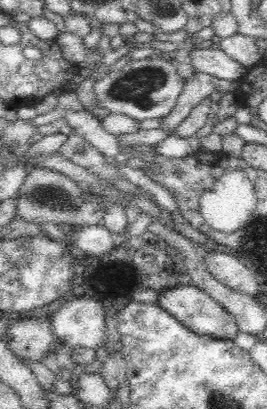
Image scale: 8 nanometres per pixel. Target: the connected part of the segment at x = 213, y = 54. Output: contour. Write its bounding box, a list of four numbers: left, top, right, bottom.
[189,49,248,82]

